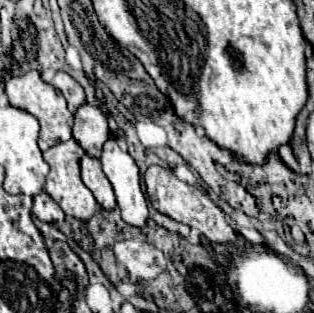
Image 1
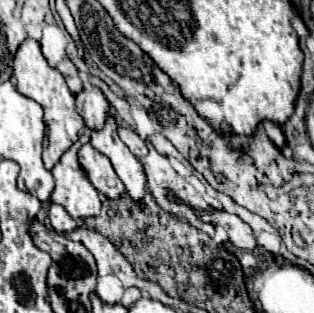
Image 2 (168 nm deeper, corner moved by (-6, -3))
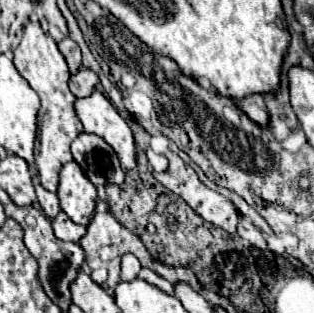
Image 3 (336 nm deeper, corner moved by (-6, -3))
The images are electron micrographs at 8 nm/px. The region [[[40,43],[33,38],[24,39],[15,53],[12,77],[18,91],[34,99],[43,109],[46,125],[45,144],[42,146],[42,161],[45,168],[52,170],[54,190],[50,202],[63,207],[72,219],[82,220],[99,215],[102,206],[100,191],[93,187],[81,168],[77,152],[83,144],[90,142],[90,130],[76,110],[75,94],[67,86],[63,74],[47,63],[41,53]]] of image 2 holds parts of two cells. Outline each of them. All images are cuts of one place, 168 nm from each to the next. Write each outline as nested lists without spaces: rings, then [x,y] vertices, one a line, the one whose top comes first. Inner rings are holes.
[[[33,38],[24,39],[15,53],[12,77],[18,91],[29,99],[34,99],[43,109],[43,122],[46,125],[45,144],[42,146],[42,161],[45,168],[53,170],[62,155],[80,141],[81,136],[88,130],[85,120],[76,110],[75,94],[67,86],[63,74],[47,63],[41,53],[40,43]]]
[[[86,130],[80,141],[62,155],[52,170],[54,190],[50,202],[63,207],[72,219],[79,222],[99,215],[102,206],[100,191],[93,187],[78,161],[77,152],[88,142],[90,130]]]

